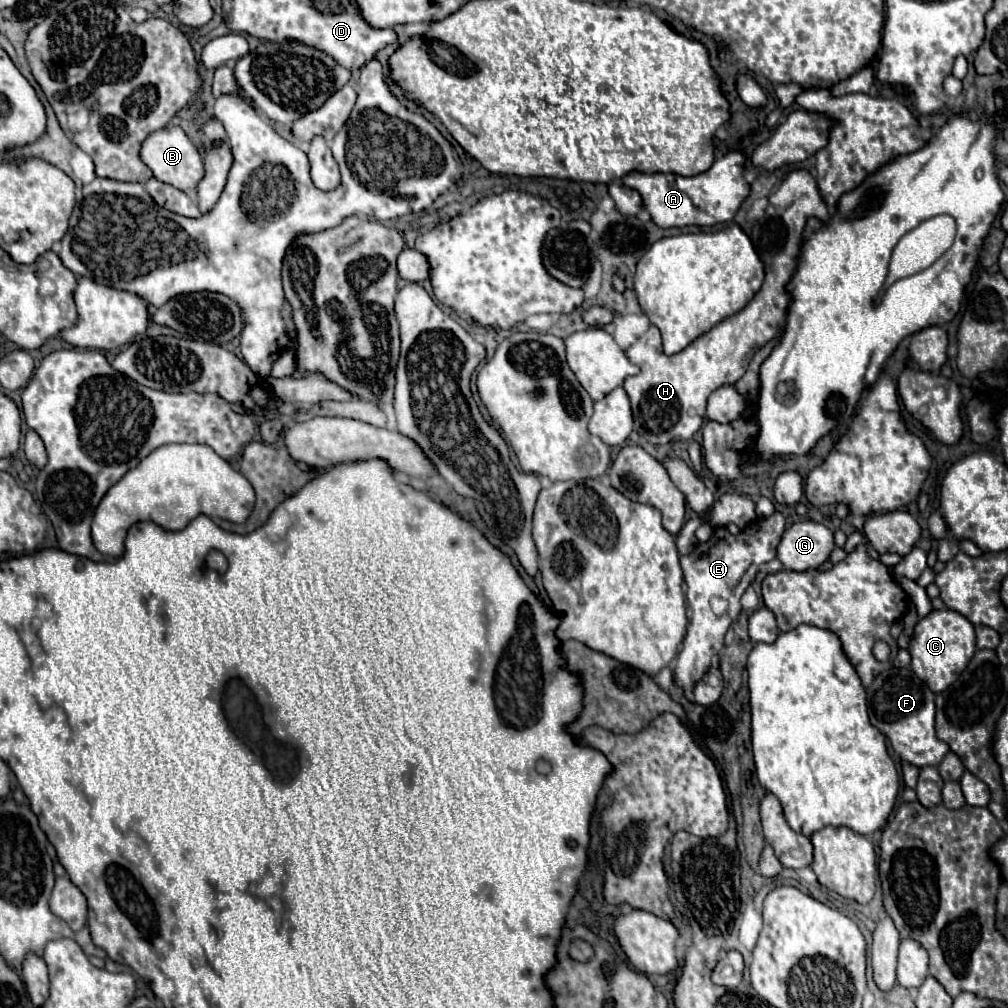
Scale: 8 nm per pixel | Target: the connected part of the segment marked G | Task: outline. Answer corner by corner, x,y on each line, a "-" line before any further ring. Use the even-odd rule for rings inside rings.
801,520
785,530
777,546
777,558
787,570
801,572
821,566
833,548
833,532
825,524

